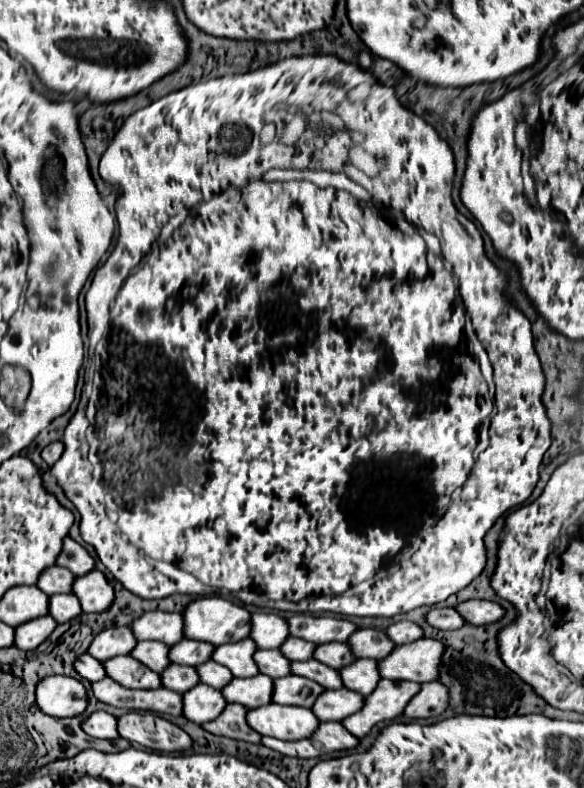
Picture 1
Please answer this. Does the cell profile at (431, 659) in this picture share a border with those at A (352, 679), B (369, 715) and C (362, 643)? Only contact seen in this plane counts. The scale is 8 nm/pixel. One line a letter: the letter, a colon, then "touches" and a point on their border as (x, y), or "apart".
A: touches (377, 670)
B: touches (401, 680)
C: touches (387, 655)

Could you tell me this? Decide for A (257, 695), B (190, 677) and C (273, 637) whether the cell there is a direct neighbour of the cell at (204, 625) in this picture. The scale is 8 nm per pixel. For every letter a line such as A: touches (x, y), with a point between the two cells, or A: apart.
A: apart
B: apart
C: touches (249, 625)

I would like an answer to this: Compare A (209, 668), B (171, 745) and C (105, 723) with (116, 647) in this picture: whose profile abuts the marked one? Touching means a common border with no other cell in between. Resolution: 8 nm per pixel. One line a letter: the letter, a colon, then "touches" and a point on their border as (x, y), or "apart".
A: apart
B: apart
C: apart

